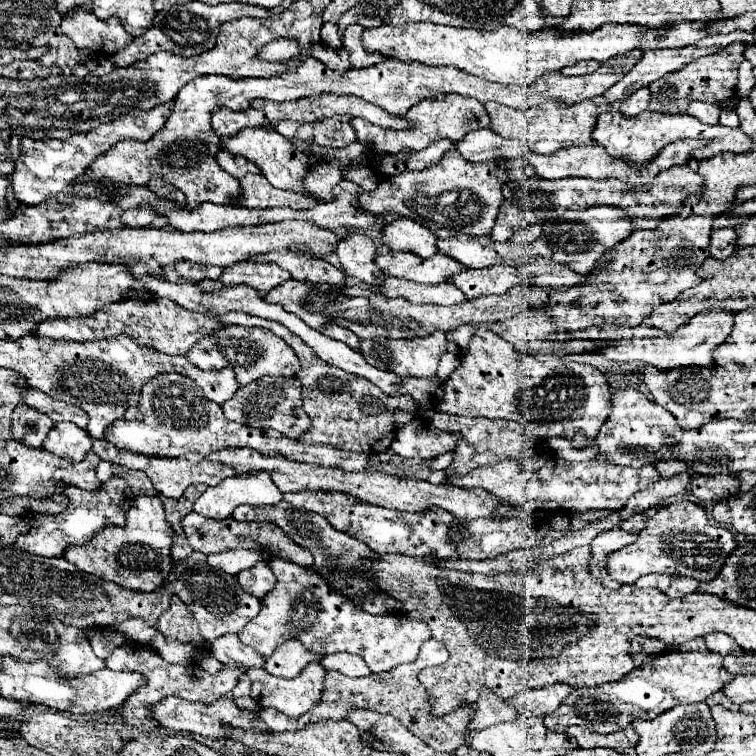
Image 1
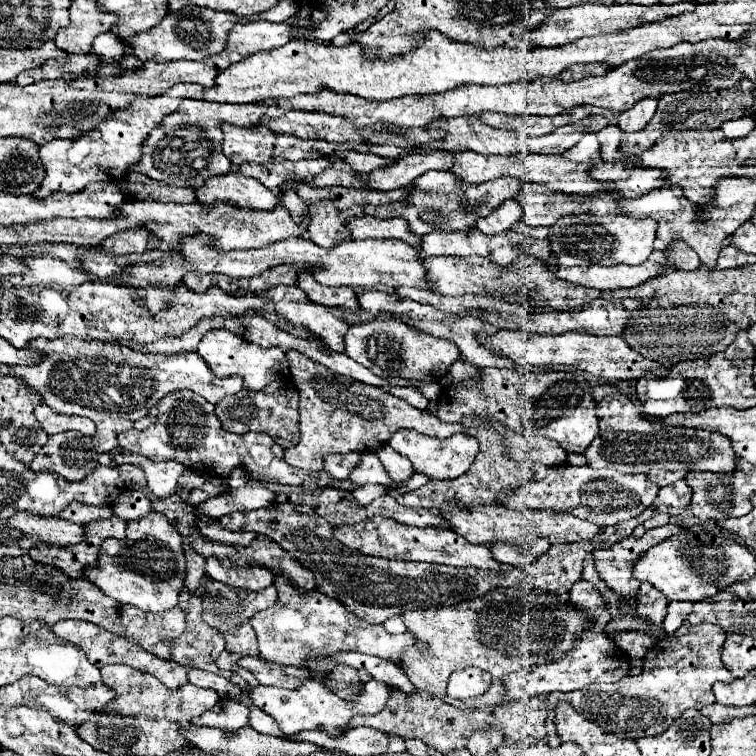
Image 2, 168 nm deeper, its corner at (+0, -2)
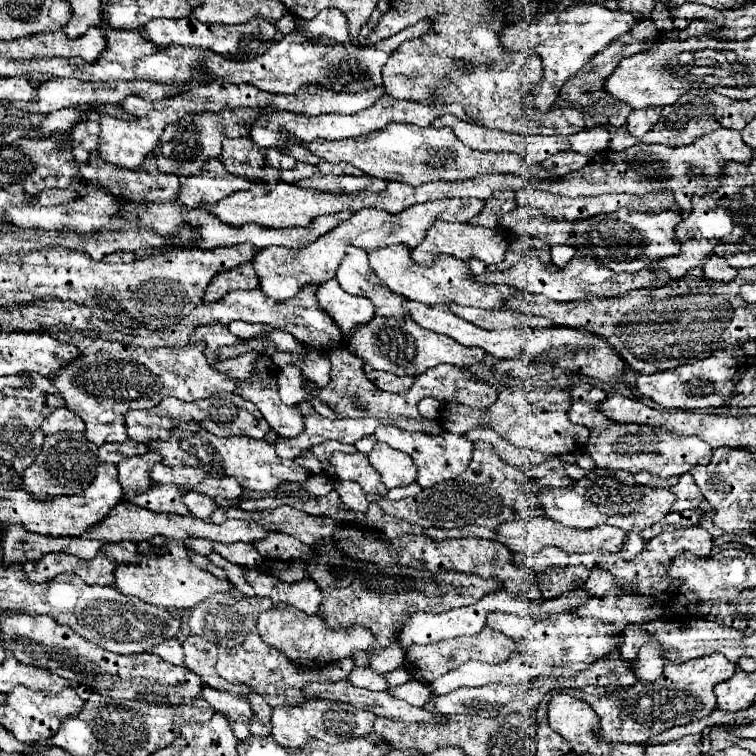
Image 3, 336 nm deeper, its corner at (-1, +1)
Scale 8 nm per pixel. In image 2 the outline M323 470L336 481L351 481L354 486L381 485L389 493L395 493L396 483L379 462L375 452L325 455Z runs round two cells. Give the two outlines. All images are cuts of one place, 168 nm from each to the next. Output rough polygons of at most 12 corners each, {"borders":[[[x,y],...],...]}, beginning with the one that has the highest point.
{"borders":[[[361,453],[325,455],[323,470],[336,481],[348,480]],[[375,452],[361,453],[349,473],[354,486],[381,485],[395,493]]]}

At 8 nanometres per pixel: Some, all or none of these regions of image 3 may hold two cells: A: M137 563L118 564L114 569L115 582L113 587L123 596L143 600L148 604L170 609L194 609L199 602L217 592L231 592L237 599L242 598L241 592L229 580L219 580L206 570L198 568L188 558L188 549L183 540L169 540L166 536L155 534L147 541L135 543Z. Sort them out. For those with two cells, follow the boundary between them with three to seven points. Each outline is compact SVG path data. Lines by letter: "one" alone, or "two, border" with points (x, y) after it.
A: one

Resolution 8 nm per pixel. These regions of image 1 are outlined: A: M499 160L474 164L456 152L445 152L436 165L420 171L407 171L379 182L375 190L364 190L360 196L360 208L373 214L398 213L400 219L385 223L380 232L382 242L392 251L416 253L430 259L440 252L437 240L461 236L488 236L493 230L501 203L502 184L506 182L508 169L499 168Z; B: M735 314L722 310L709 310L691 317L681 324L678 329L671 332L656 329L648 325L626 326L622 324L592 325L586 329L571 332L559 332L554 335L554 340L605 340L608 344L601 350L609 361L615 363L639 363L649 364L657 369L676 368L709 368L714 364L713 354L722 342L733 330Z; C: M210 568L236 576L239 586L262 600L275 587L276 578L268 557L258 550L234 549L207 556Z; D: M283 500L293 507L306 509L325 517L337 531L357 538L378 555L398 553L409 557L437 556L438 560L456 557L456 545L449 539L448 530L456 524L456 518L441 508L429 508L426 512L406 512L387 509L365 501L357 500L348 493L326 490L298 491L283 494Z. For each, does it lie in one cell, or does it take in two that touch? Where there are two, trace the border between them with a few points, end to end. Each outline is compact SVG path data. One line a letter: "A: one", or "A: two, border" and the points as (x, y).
A: two, border (402, 218), (405, 217), (424, 225), (437, 238)
B: one
C: two, border (267, 561), (264, 560), (258, 562), (253, 567), (245, 568), (236, 576)
D: one

